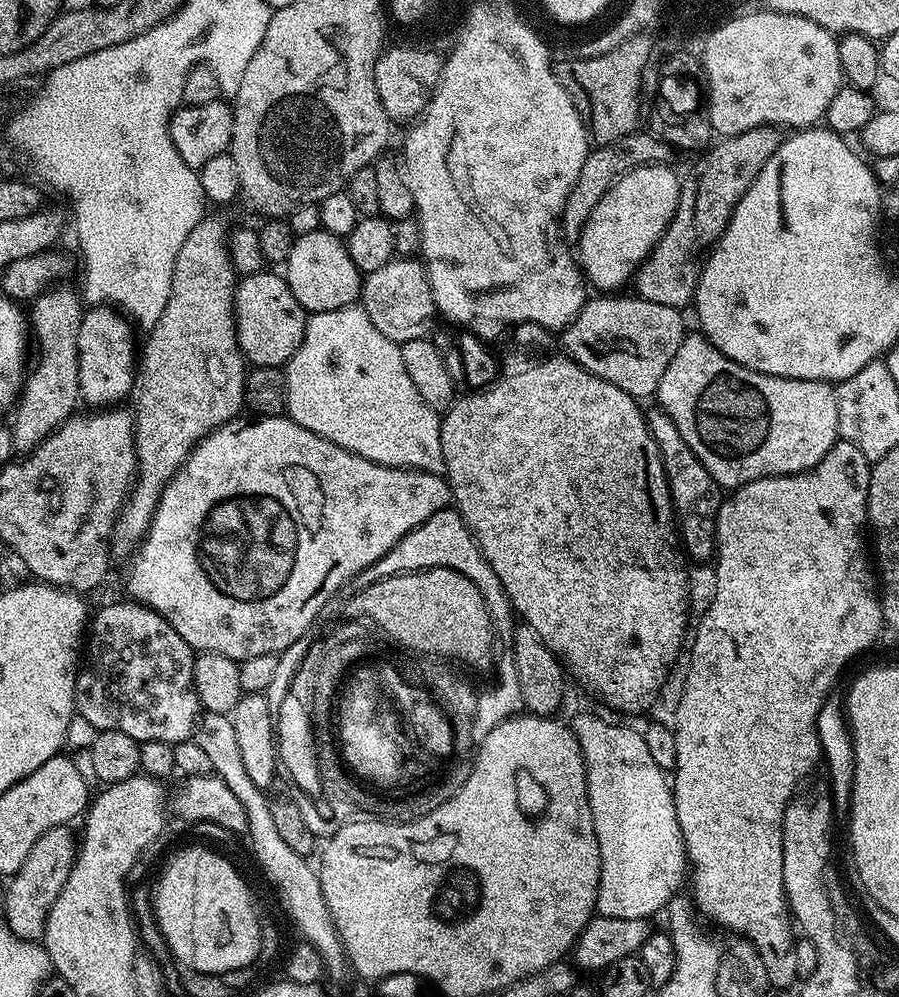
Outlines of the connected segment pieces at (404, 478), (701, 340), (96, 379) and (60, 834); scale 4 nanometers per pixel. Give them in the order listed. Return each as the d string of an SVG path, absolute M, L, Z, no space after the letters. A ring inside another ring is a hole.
M287 415L278 416L261 416L252 418L249 424L243 424L243 419L237 418L231 420L229 424L223 424L220 428L214 429L210 435L197 444L196 449L188 455L184 465L176 471L176 475L164 488L164 492L160 495L160 501L156 507L156 513L152 519L152 525L148 527L148 532L144 535L144 539L140 541L135 549L136 557L132 560L132 565L128 568L128 577L124 580L124 588L129 592L131 599L145 608L152 608L158 615L166 620L170 626L174 626L174 630L178 630L178 634L182 639L191 646L197 653L213 652L214 654L222 654L226 658L234 661L245 660L246 658L258 658L259 656L276 656L286 650L286 646L290 646L290 642L298 642L298 638L302 638L302 634L310 625L317 623L316 615L318 610L322 610L322 606L326 606L326 598L330 598L330 594L334 594L334 590L338 590L338 586L342 586L342 582L346 582L350 578L354 578L354 574L358 574L362 570L366 570L374 562L378 562L378 558L382 558L389 550L396 545L402 538L406 538L406 534L410 534L410 530L414 530L418 526L422 526L422 522L426 522L426 518L430 518L434 514L438 514L438 510L449 507L453 503L452 487L448 485L447 479L443 475L434 472L422 472L413 468L391 468L390 466L382 466L378 462L370 462L366 458L362 458L358 454L354 454L350 450L346 450L342 446L338 446L334 442L330 442L326 438L322 438L318 434L314 434L310 430L306 430L302 426L295 424L293 420L288 419Z
M703 334L695 335L685 335L682 346L678 346L678 354L674 354L670 366L666 366L666 374L662 374L662 382L658 382L658 390L654 400L655 403L660 403L657 404L659 411L667 414L670 422L674 422L674 426L678 426L678 434L682 434L682 438L686 438L686 446L690 446L690 450L694 450L698 462L702 462L702 466L706 466L706 470L710 470L710 478L714 478L714 482L718 482L721 489L735 490L743 484L749 484L767 476L795 476L797 472L805 472L813 468L818 462L822 462L825 454L837 444L840 434L835 387L826 380L795 380L794 378L782 378L781 376L762 374L758 370L750 370L746 366L726 358L726 354L718 351Z
M92 306L80 317L78 326L78 386L81 401L92 410L103 410L119 405L131 397L138 375L138 340L132 337L133 325L127 316L112 306Z
M68 826L46 830L46 834L42 834L38 838L38 842L34 842L30 854L26 854L26 862L22 865L20 871L7 881L8 889L4 892L2 918L8 924L8 929L16 935L16 939L33 942L43 941L44 927L48 921L50 910L54 906L58 894L62 894L62 886L66 886L66 878L70 878L70 870L74 859L74 832L72 836L72 830Z

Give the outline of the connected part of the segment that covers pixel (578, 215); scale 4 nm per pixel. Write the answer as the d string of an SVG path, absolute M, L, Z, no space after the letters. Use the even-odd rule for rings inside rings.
M637 130L618 138L609 144L593 147L588 153L586 162L582 162L582 170L574 182L572 192L566 198L564 211L560 217L560 227L565 241L576 242L580 238L580 230L590 218L594 206L612 189L613 184L626 172L634 168L644 168L648 164L667 165L670 149L659 136L648 130Z

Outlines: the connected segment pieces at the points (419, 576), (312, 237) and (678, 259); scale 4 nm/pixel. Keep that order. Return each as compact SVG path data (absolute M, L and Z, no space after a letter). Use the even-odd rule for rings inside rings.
M425 568L422 572L398 572L374 582L345 604L343 615L363 618L373 629L385 632L396 646L405 644L449 652L455 662L468 668L488 668L494 664L494 629L486 602L462 574L449 568Z
M323 230L296 237L290 258L283 265L282 275L294 298L298 298L308 314L346 308L361 299L362 274L358 266L350 262L347 243L341 237Z
M765 126L746 130L737 136L717 139L716 146L714 144L709 147L698 158L701 159L681 181L674 218L633 277L637 295L646 301L681 310L686 308L686 304L693 303L702 267L701 256L709 251L724 233L734 208L745 196L746 190L753 185L766 162L776 153L781 142L781 129Z

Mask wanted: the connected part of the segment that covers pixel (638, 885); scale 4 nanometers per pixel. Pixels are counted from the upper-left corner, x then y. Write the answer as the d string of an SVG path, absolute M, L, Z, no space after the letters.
M582 713L580 716L571 717L570 727L576 736L578 746L582 750L584 759L584 769L586 770L586 786L588 787L588 801L592 811L592 821L594 830L598 838L598 850L600 851L600 889L596 895L596 912L606 918L652 918L656 911L664 910L672 896L681 891L680 883L685 883L686 869L689 867L688 853L684 850L684 839L682 830L678 826L678 814L674 814L674 798L672 797L672 785L665 769L654 762L650 750L646 750L646 742L639 731L632 728L623 728L620 724L611 724L608 720L603 720L598 714Z

